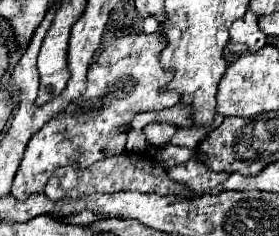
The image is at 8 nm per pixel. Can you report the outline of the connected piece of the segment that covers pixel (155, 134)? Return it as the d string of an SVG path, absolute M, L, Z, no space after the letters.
M150 123L146 125L144 129L144 135L146 135L146 141L154 147L162 147L162 145L168 145L172 135L176 133L176 125L170 125L170 123Z

